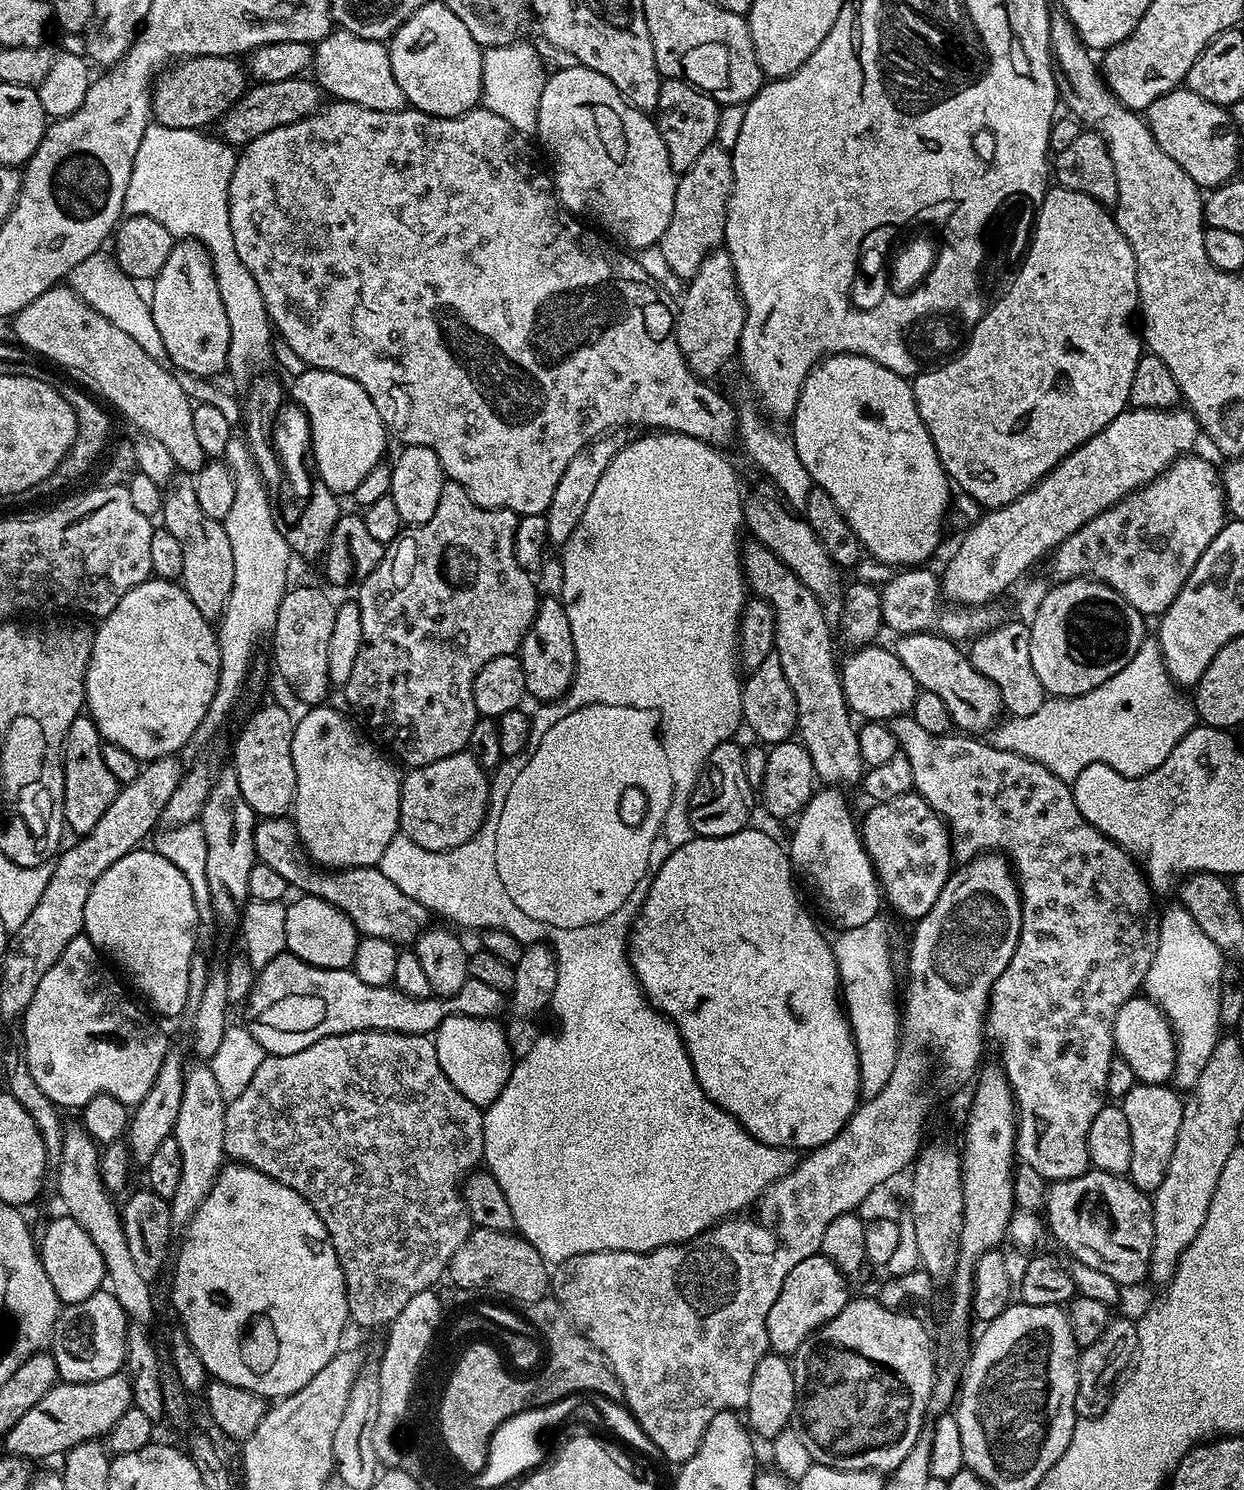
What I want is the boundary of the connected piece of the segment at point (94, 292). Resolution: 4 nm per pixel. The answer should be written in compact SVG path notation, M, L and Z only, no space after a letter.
M106 250L95 252L85 261L80 262L78 266L71 271L68 277L69 287L79 294L92 309L97 310L104 318L114 323L118 330L123 330L138 346L142 347L150 358L163 369L171 371L172 359L169 351L163 345L162 334L158 331L158 326L154 323L152 307L149 301L140 294L137 283L125 275L117 267L113 255Z

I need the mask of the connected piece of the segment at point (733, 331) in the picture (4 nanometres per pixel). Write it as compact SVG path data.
M728 251L709 252L691 280L687 281L686 291L680 298L680 308L678 304L676 312L678 350L686 358L694 375L713 378L723 370L724 363L731 356L733 359L737 355L744 325L744 303L736 285L734 266Z

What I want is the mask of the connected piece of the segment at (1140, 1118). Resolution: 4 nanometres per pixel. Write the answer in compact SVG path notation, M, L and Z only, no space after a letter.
M1137 1083L1122 1101L1126 1123L1130 1125L1130 1166L1126 1176L1140 1192L1154 1194L1166 1178L1174 1142L1178 1142L1178 1126L1182 1126L1184 1100L1175 1087L1168 1084Z

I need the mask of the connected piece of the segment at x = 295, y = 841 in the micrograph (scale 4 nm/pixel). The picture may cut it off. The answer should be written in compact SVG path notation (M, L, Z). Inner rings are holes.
M283 816L261 819L254 830L254 846L259 863L278 870L278 874L282 874L282 878L286 878L288 885L297 893L316 896L333 904L349 918L360 936L386 938L391 944L408 946L429 927L428 909L414 902L414 898L402 894L402 890L398 890L398 886L394 886L394 882L390 882L379 867L325 870L321 865L313 864L300 843L296 825L291 819Z

